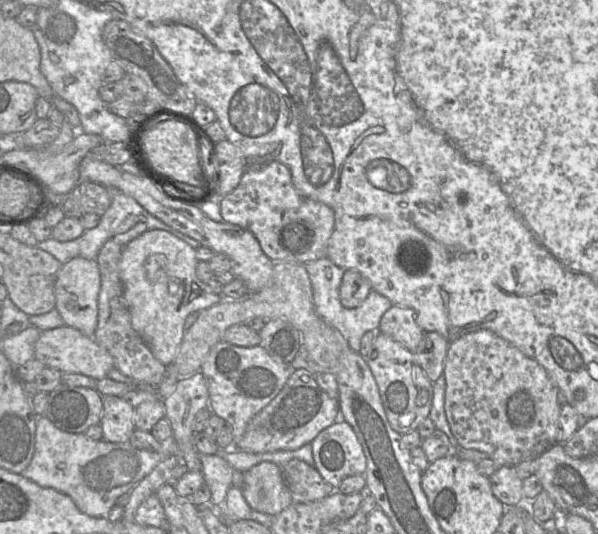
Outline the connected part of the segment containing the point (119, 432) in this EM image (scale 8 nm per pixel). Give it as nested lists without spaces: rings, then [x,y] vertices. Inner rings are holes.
[[[104,397],[99,423],[103,430],[103,439],[113,443],[128,442],[136,429],[134,413],[135,408],[121,397]]]

